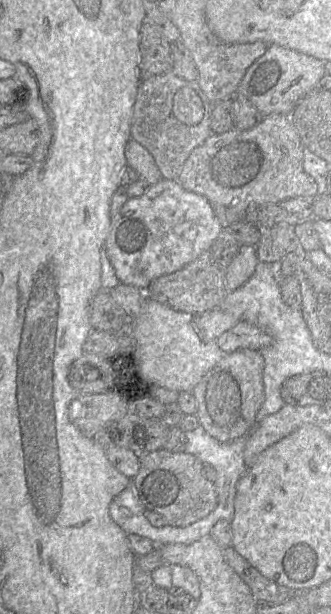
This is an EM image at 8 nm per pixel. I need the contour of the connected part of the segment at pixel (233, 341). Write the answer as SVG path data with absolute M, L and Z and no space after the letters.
M240 320L233 328L220 335L216 342L224 354L240 349L259 351L273 344L272 336L258 326Z

